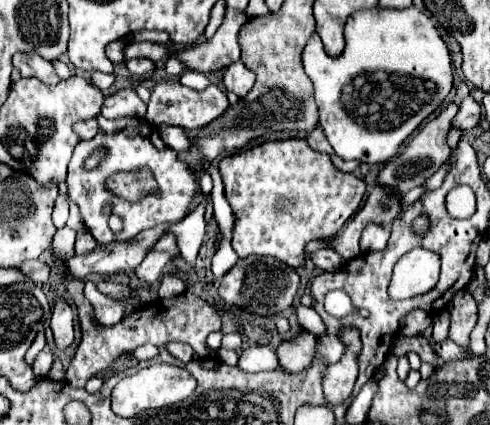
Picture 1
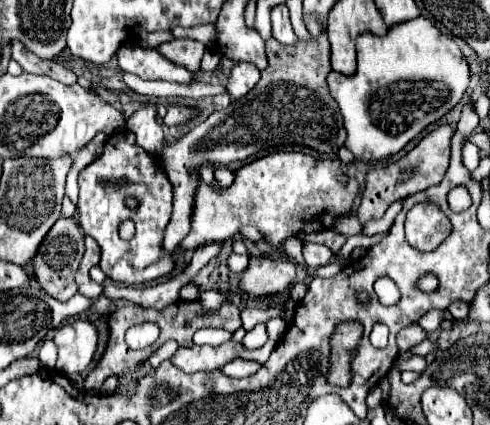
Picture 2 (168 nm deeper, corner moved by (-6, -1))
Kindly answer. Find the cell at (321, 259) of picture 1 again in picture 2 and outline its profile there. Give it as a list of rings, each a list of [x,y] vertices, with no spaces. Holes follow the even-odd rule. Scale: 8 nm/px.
[[[303,243],[303,257],[307,261],[307,265],[311,269],[317,269],[321,265],[327,265],[329,259],[333,257],[333,253],[323,247],[323,245],[317,245],[317,243]]]

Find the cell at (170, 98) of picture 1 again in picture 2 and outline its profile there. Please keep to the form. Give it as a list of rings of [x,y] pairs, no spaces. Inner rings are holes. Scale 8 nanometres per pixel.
[[[171,105],[167,115],[165,115],[165,125],[177,125],[177,123],[187,123],[189,117],[195,113],[195,109],[187,109],[187,107],[177,107],[177,105]]]

